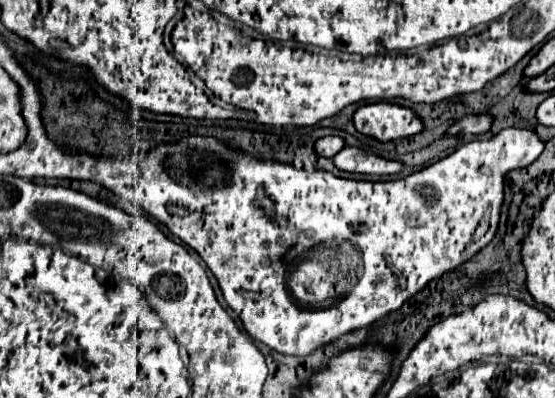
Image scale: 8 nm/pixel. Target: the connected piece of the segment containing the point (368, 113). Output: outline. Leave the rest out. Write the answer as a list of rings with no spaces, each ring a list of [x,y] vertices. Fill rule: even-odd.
[[[370,103],[358,107],[354,113],[354,127],[366,137],[374,137],[382,143],[398,141],[422,131],[422,121],[414,111],[392,103]]]

